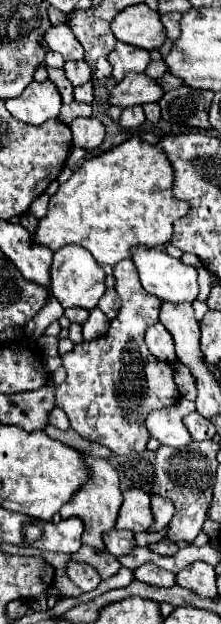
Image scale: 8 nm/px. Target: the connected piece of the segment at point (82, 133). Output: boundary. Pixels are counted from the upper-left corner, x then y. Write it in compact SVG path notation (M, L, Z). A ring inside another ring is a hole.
M79 117L71 123L71 133L73 133L73 145L93 151L103 143L105 137L105 127L99 119L95 117Z

